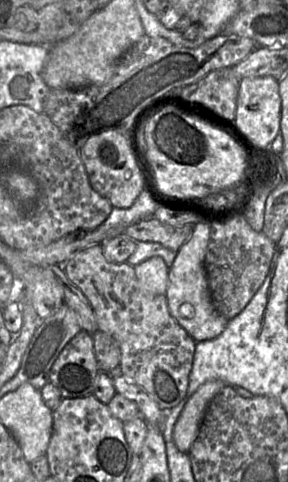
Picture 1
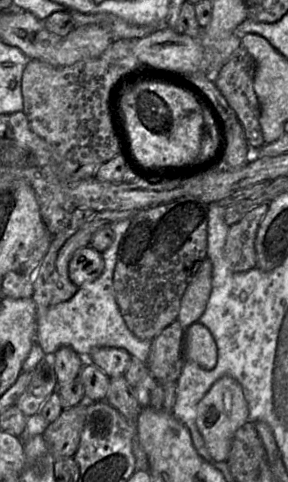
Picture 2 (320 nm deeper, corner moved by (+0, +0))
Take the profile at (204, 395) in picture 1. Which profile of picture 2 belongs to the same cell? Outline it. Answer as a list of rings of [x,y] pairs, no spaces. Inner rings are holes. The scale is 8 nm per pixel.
[[[231,376],[217,380],[197,405],[197,428],[210,456],[217,462],[226,462],[235,432],[249,421],[249,408],[240,383]]]

